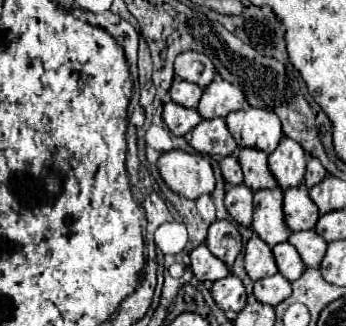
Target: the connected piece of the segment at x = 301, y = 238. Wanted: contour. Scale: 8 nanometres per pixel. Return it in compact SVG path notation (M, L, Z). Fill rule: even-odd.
M312 229L310 231L290 233L288 243L296 247L296 251L300 253L304 265L306 267L314 267L314 269L320 267L320 261L322 261L324 253L326 253L326 247L328 247L328 243Z

